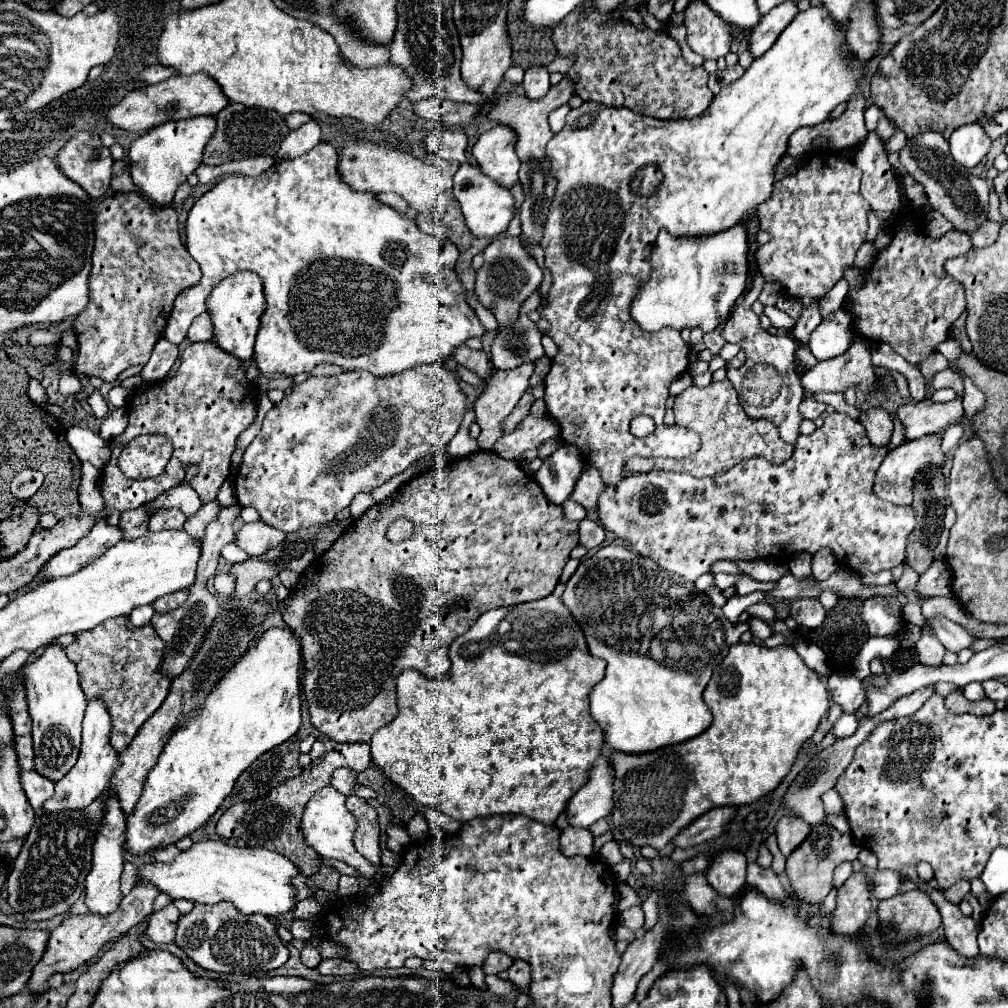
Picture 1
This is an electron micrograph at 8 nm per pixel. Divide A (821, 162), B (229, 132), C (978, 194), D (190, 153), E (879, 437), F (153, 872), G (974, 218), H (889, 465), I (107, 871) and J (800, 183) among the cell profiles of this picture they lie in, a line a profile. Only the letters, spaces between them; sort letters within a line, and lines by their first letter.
A J
B
C G
D
E
F
H
I

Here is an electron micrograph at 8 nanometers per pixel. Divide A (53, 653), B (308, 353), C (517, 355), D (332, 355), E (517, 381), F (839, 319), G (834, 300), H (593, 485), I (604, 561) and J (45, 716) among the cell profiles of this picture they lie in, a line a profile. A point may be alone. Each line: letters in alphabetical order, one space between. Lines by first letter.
A J
B D
C
E
F
G
H
I

